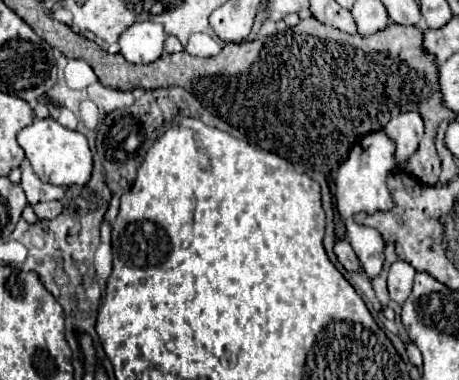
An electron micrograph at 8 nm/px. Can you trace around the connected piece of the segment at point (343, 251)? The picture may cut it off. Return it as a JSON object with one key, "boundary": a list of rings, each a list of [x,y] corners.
{"boundary":[[[346,239],[338,241],[336,247],[334,247],[334,251],[336,251],[336,257],[338,257],[338,261],[344,265],[346,271],[362,273],[362,267],[360,267],[360,263],[358,263],[358,255],[354,253],[354,249],[350,247],[350,243],[348,243]]]}

